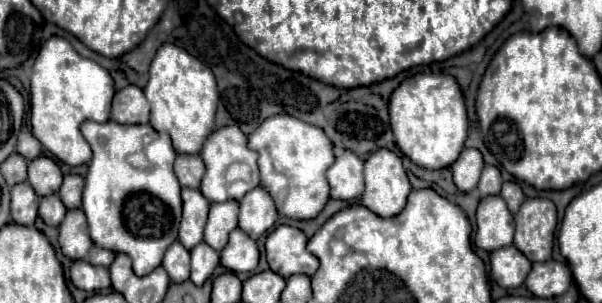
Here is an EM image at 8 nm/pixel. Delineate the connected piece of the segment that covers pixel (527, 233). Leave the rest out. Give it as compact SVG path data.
M526 198L516 212L514 246L532 262L550 260L554 230L558 224L556 206L548 198Z

